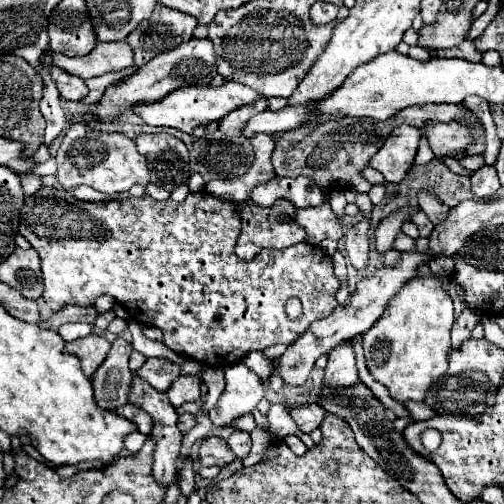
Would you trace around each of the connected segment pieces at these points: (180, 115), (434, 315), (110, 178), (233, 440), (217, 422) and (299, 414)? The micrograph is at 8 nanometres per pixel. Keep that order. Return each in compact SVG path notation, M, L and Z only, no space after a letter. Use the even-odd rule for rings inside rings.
M225 82L219 88L215 88L215 86L185 86L185 88L173 90L159 102L139 104L137 108L133 108L133 114L137 114L149 126L169 126L169 128L177 128L181 132L191 134L197 126L205 126L205 124L211 124L213 120L221 120L225 114L233 112L235 108L251 104L259 98L261 96L255 90L251 90L245 84L237 84L237 82Z
M419 276L409 280L391 300L385 312L381 314L379 322L363 334L363 350L367 368L373 374L373 378L381 384L385 384L395 400L401 404L407 400L423 400L429 386L439 380L447 370L447 352L451 348L449 332L453 326L453 300L445 294L441 280L437 276Z
M71 124L63 134L61 146L57 150L57 180L69 190L79 184L87 184L105 194L127 192L133 184L147 184L147 160L135 148L135 142L119 132L101 132L87 124Z
M235 430L229 438L227 438L227 446L231 448L231 452L237 456L237 458L245 458L251 450L251 440L249 440L249 432L241 432L241 430Z
M243 362L225 370L225 390L219 402L209 410L213 426L229 426L235 418L249 414L265 396L263 380Z
M303 404L303 406L293 408L291 416L297 422L301 432L311 434L315 428L321 426L321 422L325 418L325 410L321 406L317 406L317 404Z

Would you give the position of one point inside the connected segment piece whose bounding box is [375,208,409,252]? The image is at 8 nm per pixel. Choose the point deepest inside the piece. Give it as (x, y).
(388, 229)

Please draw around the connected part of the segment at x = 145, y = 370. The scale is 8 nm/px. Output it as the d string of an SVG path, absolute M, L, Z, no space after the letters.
M147 358L147 362L137 374L145 378L155 390L167 392L173 380L179 378L181 368L177 368L175 362L167 362L167 358Z

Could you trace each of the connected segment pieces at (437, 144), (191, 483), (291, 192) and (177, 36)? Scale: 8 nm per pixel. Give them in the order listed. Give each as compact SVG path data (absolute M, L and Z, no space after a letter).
M447 122L447 124L433 124L433 126L425 126L421 130L423 136L429 138L431 150L437 158L445 158L445 156L453 156L457 160L461 160L463 156L467 156L467 148L469 144L473 144L473 134L471 128L465 126L463 122Z
M187 460L181 474L179 474L179 486L181 492L189 498L195 492L195 472L193 472L193 460Z
M275 176L273 180L265 184L257 184L251 190L249 198L257 206L273 206L273 202L281 198L293 202L299 208L319 206L325 202L325 194L319 190L319 186L311 178L305 178L305 176L297 176L297 178Z
M157 4L153 16L149 20L143 20L127 38L135 52L135 64L143 66L157 54L169 52L179 44L191 40L195 26L197 20L193 16Z

